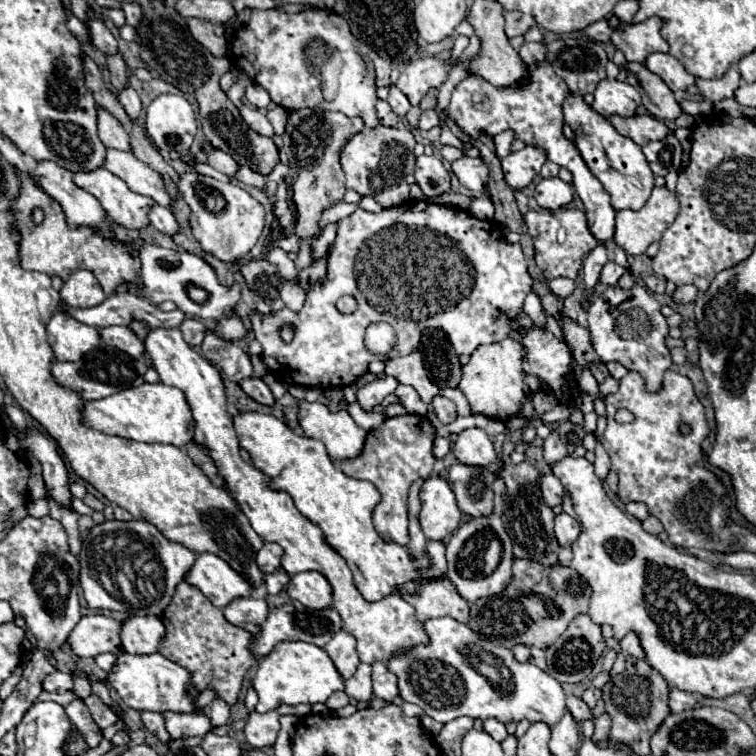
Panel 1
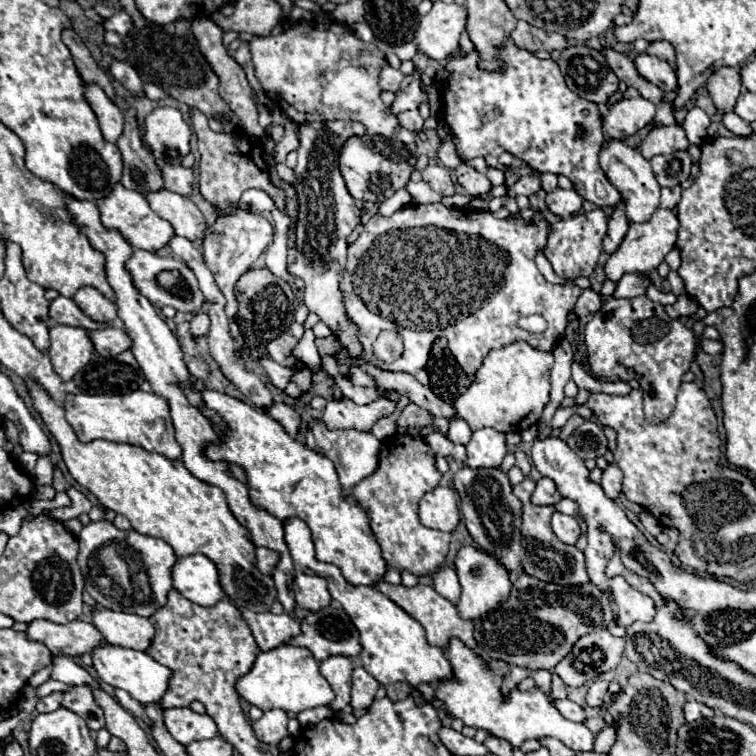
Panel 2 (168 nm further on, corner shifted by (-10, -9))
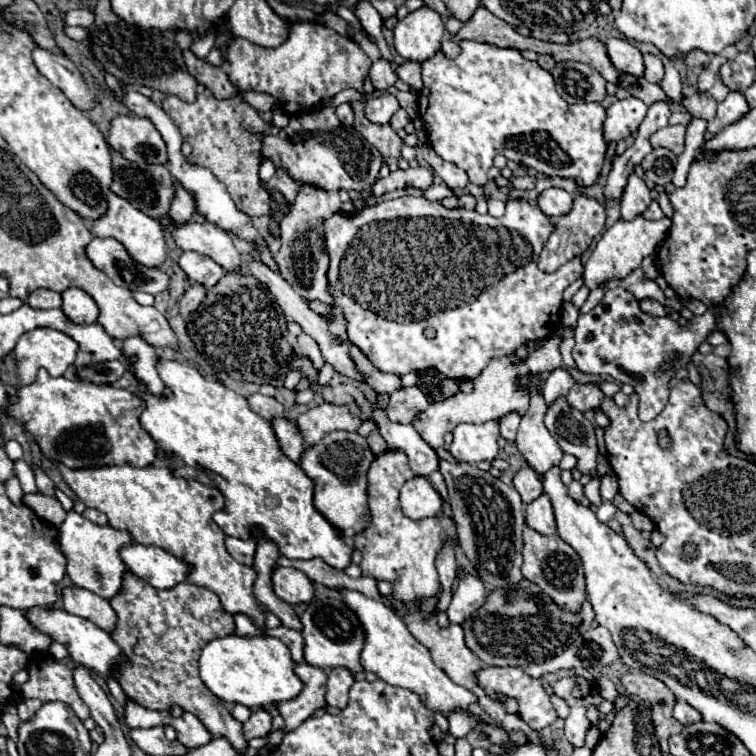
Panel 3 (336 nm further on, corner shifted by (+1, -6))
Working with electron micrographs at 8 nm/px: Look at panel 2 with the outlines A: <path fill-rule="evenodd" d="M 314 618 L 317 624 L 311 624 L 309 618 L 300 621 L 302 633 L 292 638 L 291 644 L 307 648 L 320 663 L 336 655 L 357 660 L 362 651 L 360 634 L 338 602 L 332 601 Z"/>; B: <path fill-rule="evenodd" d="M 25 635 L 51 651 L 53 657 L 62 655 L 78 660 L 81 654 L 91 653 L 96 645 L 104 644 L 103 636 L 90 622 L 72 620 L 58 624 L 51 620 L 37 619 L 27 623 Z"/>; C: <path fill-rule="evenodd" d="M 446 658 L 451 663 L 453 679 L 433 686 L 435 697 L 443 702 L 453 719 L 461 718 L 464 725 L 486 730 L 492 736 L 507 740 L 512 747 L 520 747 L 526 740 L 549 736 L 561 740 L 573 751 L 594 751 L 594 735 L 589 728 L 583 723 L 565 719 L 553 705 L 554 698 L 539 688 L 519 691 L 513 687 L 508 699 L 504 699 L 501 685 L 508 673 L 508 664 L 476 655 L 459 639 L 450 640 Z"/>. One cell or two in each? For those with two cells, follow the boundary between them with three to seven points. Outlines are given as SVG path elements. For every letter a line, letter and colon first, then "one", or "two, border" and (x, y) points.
A: one
B: one
C: one

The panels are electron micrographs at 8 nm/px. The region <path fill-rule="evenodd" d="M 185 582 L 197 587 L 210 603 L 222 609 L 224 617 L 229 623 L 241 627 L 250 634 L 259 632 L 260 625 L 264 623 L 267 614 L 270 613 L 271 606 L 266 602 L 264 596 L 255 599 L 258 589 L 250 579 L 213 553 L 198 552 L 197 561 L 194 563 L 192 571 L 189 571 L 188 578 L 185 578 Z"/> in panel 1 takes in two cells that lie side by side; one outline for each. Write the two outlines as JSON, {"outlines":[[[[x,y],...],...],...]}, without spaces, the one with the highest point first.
{"outlines":[[[[198,552],[197,561],[194,563],[192,571],[189,571],[188,578],[185,578],[185,582],[197,587],[202,595],[209,599],[210,603],[222,610],[235,599],[250,597],[258,591],[248,577],[233,569],[221,557],[208,552]]],[[[257,595],[237,598],[229,603],[229,606],[222,610],[225,619],[250,634],[259,632],[259,627],[270,613],[271,606],[264,596],[260,599],[255,599],[256,597]]]]}

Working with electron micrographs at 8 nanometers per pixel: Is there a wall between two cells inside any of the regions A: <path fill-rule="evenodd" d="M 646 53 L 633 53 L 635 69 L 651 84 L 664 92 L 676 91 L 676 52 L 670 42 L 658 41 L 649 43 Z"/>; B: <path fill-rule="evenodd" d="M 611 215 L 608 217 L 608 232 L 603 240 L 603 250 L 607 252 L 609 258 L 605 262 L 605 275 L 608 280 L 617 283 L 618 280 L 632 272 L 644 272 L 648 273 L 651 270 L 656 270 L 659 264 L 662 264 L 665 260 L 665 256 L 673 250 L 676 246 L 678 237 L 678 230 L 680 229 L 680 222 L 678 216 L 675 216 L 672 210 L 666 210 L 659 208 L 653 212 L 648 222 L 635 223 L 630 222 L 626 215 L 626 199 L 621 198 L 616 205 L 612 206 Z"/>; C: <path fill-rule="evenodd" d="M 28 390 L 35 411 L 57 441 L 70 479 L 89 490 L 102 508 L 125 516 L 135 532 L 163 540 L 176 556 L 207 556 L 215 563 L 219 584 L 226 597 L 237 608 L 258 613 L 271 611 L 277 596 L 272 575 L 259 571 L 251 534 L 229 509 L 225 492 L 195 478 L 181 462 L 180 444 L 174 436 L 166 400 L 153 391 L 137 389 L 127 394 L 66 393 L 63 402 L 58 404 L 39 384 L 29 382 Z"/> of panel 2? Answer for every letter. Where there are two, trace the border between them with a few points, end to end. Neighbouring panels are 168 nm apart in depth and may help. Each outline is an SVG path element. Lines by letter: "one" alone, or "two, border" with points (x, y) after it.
A: two, border (646, 53), (648, 52), (660, 59), (664, 59), (674, 68)
B: two, border (630, 222), (621, 241), (608, 254)
C: two, border (58, 404), (81, 441), (108, 440), (122, 445), (139, 445), (169, 459), (179, 459)

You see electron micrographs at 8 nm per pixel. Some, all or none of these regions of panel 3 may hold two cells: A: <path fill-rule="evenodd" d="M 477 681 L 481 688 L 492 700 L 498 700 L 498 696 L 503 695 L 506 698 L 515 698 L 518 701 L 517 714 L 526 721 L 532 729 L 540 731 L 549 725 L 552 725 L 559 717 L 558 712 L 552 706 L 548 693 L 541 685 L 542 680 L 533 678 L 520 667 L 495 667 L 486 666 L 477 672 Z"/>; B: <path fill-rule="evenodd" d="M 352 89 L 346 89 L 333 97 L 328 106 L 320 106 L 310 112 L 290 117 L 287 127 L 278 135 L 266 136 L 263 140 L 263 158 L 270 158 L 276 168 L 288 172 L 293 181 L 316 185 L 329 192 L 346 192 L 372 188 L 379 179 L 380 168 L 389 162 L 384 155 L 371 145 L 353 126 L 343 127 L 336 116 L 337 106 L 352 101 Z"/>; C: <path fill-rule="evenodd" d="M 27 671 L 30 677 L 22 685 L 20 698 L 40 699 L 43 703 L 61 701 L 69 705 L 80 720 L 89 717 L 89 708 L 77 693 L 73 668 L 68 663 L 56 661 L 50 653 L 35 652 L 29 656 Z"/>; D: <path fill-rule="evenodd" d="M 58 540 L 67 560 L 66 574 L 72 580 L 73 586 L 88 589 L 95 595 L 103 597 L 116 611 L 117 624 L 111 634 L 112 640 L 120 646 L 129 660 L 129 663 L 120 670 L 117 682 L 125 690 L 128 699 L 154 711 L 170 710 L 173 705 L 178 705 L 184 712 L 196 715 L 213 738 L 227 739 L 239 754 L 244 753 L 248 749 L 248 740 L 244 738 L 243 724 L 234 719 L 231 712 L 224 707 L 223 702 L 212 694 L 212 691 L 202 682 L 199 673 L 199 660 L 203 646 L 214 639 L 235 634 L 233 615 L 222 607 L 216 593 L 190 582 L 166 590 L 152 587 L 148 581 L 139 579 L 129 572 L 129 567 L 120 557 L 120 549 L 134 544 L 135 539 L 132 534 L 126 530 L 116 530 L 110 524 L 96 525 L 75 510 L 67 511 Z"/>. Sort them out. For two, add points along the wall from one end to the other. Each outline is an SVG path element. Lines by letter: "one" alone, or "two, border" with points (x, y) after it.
A: one
B: one
C: one
D: two, border (129, 572), (123, 576), (121, 588), (109, 602)

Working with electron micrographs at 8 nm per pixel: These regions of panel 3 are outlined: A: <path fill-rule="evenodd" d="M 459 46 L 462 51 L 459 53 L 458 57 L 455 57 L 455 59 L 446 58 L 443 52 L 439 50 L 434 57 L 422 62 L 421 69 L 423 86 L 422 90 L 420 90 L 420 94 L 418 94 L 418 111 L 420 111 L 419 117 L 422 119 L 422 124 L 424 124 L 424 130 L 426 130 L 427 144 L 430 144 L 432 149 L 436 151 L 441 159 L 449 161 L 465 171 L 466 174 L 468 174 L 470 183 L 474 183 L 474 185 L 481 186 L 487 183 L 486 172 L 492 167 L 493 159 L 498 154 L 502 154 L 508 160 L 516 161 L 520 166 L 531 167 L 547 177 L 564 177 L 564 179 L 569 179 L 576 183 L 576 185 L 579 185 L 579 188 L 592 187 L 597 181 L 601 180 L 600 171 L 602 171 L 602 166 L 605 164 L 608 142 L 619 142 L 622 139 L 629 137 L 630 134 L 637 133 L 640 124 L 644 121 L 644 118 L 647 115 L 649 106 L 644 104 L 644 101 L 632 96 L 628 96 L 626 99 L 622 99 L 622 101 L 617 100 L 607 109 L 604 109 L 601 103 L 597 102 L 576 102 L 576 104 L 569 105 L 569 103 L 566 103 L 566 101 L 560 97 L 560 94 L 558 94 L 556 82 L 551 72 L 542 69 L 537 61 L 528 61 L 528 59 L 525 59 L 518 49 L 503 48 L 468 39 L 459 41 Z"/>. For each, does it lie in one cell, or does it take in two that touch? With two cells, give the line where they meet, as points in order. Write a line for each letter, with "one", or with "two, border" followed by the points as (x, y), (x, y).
A: two, border (605, 109), (605, 116), (602, 122), (602, 136), (607, 142)

